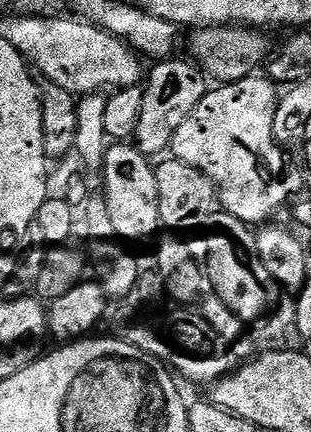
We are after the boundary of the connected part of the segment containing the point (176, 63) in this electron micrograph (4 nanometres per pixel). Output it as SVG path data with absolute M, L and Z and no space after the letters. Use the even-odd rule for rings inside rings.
M172 58L154 65L150 69L143 88L141 102L141 118L137 122L137 130L133 137L140 152L148 158L155 158L158 152L167 152L171 146L173 134L189 118L189 114L203 101L209 91L209 83L198 68L198 63L190 64L187 60Z

